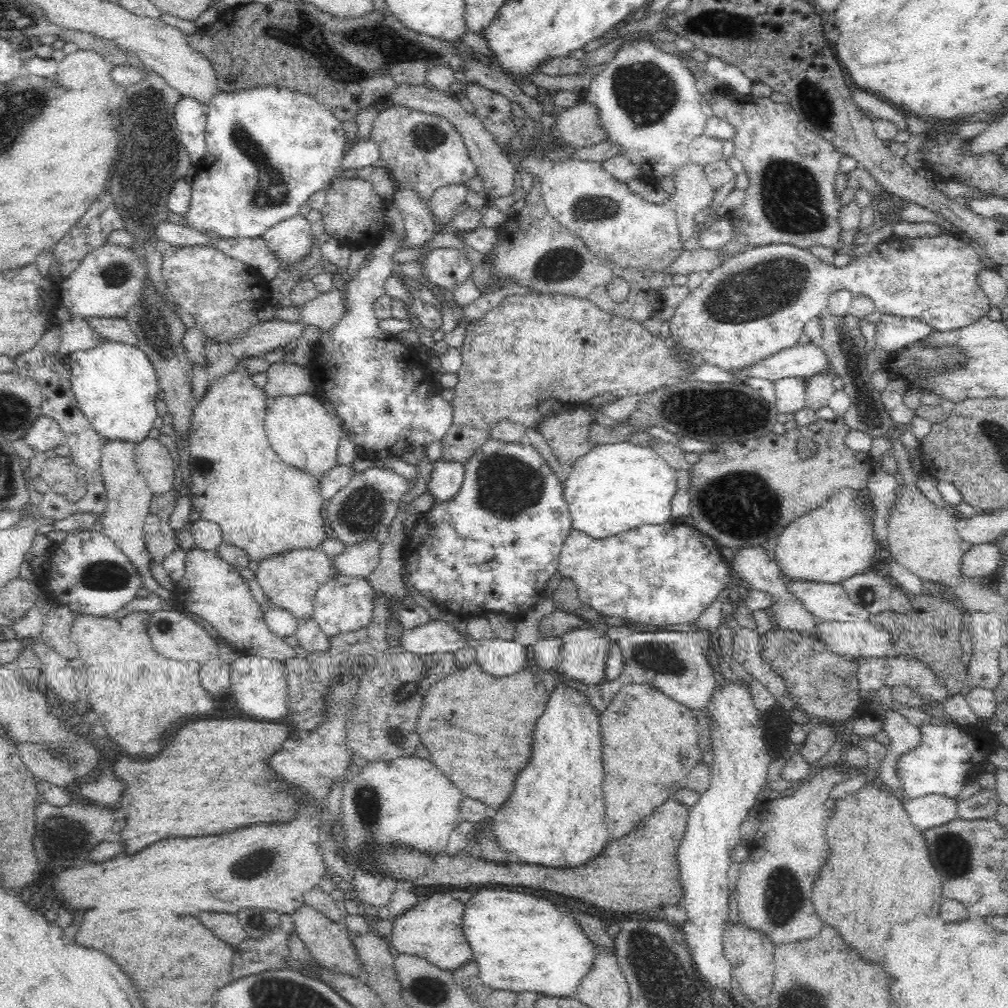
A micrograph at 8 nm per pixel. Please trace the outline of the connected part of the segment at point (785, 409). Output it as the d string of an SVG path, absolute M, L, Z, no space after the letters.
M801 377L781 378L774 384L776 400L773 406L777 414L795 414L805 407L805 386Z

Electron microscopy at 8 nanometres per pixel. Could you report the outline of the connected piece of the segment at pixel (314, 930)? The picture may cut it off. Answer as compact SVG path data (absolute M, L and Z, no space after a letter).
M304 904L300 908L296 908L289 916L291 916L295 926L294 932L303 940L312 958L318 964L331 968L333 971L341 972L342 974L363 976L363 972L360 970L360 963L356 959L357 955L356 951L354 951L354 945L352 945L350 936L348 936L348 932L346 932L343 926L332 922L329 918L326 918L325 914L322 914L309 904Z

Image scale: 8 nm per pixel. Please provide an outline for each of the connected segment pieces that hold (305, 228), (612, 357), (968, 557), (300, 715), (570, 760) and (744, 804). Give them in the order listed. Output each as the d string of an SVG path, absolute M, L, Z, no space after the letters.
M300 213L278 222L261 236L286 268L308 255L313 242L311 225Z
M549 293L547 297L525 297L520 294L515 296L511 294L502 299L499 305L492 307L480 318L474 320L465 319L461 324L466 329L464 343L459 348L460 353L462 353L462 364L460 364L460 368L455 373L456 377L458 377L458 382L456 382L456 386L453 388L454 398L450 400L452 424L450 424L450 428L440 440L440 456L444 461L458 462L462 465L465 465L476 454L478 448L492 439L491 428L495 427L499 422L510 421L539 432L541 422L550 415L582 409L589 400L592 400L592 397L602 396L604 393L608 393L608 395L612 395L614 398L643 396L666 384L674 381L678 382L682 376L683 378L686 377L694 367L701 363L696 352L690 351L688 347L682 347L682 345L672 342L671 338L662 340L659 338L660 334L650 334L647 328L644 328L633 318L612 315L600 310L586 298L569 297L560 293Z
M996 542L972 545L962 556L960 575L981 579L999 569L1000 554Z
M376 595L372 620L366 626L328 636L328 650L300 652L284 662L285 671L294 677L287 684L289 710L286 716L290 718L289 725L296 738L308 739L308 732L324 720L320 717L325 706L321 698L324 692L331 688L330 685L339 682L341 673L348 671L352 662L361 662L366 666L366 674L360 680L353 715L347 722L349 747L356 752L356 756L370 763L416 757L416 750L420 748L416 724L424 706L424 696L428 694L430 684L453 674L457 667L452 653L435 654L431 657L433 662L426 666L429 656L411 654L402 645L396 648L389 646L386 634L390 628L388 607L391 600L387 595Z
M559 676L556 690L536 724L534 748L528 768L524 768L514 786L514 794L503 806L490 812L494 818L493 833L500 847L518 861L544 867L576 867L594 860L610 842L604 822L602 802L602 744L599 716L582 693L567 688L566 679Z
M720 679L718 680L718 688L712 696L710 706L707 708L710 716L709 726L712 731L710 732L710 741L714 753L713 762L709 766L711 768L711 783L699 796L696 804L691 807L689 821L677 852L677 859L679 860L679 877L684 891L684 908L688 916L682 928L683 944L690 946L691 958L708 988L716 987L728 992L728 990L732 990L733 976L730 963L724 956L723 934L729 920L728 897L733 887L728 884L726 878L728 878L728 871L734 864L731 852L743 840L740 832L741 822L744 822L744 819L750 816L750 810L755 808L755 804L758 802L756 796L765 787L771 758L766 749L766 733L760 729L762 714L754 708L748 686L744 684L736 686L732 682L728 684Z

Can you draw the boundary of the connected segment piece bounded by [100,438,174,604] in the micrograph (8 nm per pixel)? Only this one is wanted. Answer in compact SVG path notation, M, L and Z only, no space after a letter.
M119 438L105 440L102 444L101 475L103 476L105 489L107 490L107 505L102 512L100 521L102 532L114 541L114 544L130 559L130 562L138 569L143 580L143 587L149 592L156 592L160 598L170 601L174 600L174 593L158 585L158 582L148 571L148 562L151 558L146 549L143 526L146 517L150 514L149 506L153 492L146 485L143 476L136 468L134 451L136 442L124 442Z

